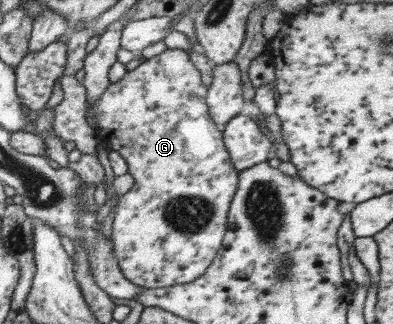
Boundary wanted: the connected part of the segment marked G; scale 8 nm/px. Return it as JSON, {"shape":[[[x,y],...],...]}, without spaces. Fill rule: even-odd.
{"shape":[[[164,48],[160,54],[147,58],[134,69],[126,71],[120,80],[110,83],[102,91],[102,94],[97,96],[91,106],[93,120],[97,126],[95,137],[99,142],[107,144],[109,150],[118,151],[118,154],[126,162],[128,174],[132,176],[132,187],[117,197],[116,209],[112,219],[107,224],[107,230],[118,269],[128,282],[140,287],[140,289],[169,288],[196,280],[204,274],[208,265],[212,263],[220,247],[222,237],[224,237],[227,212],[231,198],[237,189],[238,175],[224,146],[221,130],[210,118],[208,105],[205,103],[206,93],[207,88],[200,81],[200,73],[188,59],[187,52],[182,49]]]}

